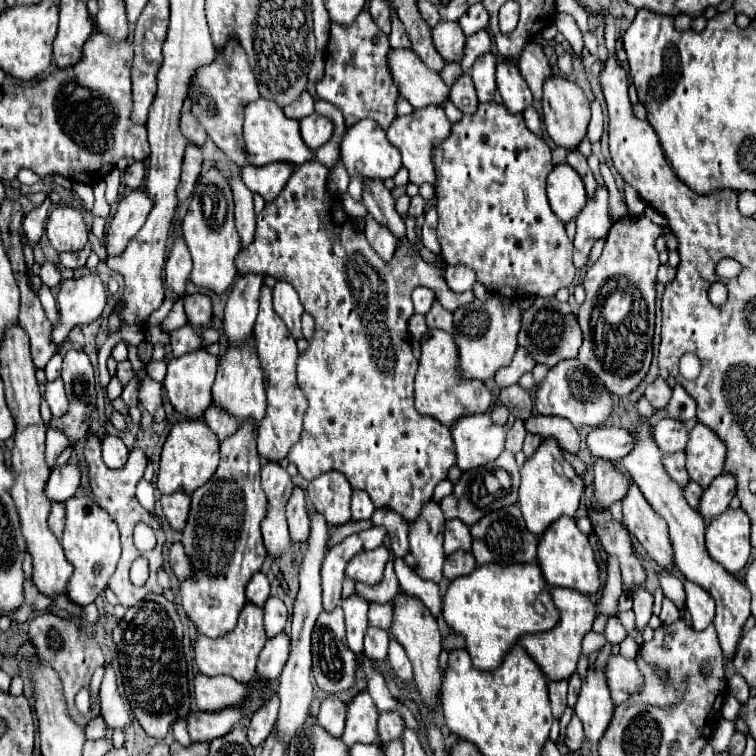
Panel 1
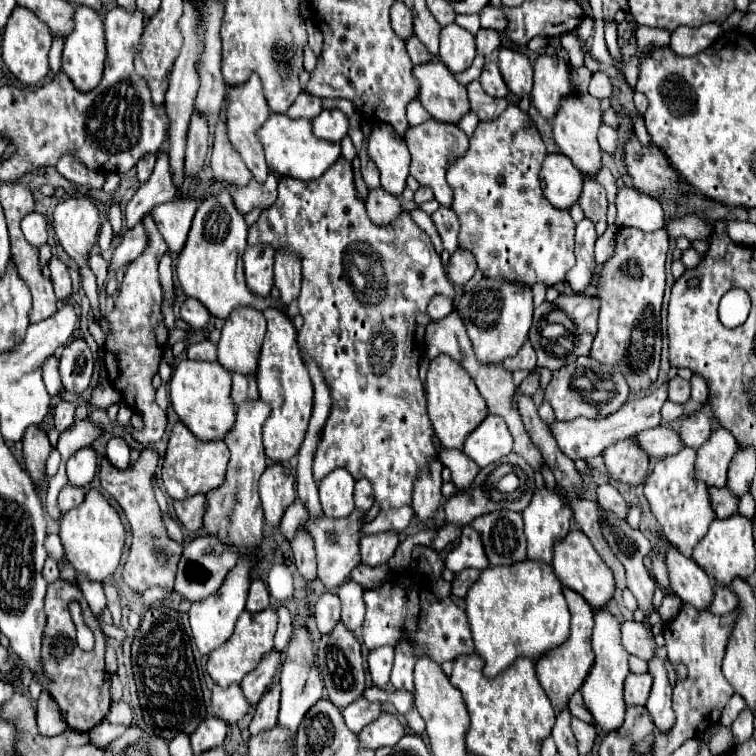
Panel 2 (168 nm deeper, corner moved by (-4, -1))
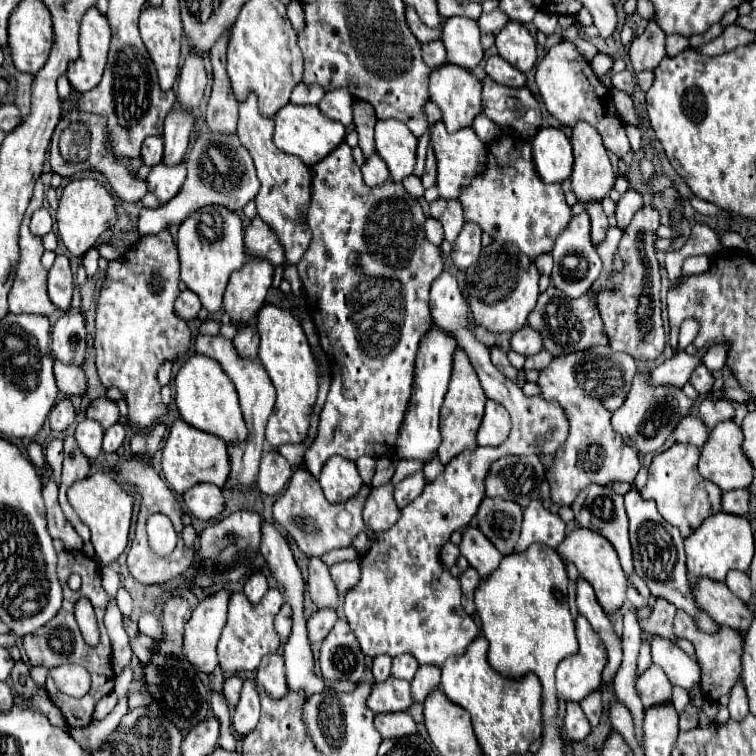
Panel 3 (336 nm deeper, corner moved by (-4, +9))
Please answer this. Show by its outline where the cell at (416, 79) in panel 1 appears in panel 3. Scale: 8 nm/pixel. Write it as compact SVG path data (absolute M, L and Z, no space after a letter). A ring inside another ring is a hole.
M444 64L430 76L430 98L434 104L440 106L442 110L442 122L450 132L456 132L460 128L472 128L472 122L478 114L482 114L482 82L470 74L468 70L454 66L454 64Z

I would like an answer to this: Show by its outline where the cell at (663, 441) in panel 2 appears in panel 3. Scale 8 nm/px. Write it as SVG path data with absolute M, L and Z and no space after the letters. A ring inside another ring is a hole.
M686 416L678 426L674 428L674 438L676 442L686 442L692 446L704 446L704 442L710 436L710 428L698 418L698 416Z

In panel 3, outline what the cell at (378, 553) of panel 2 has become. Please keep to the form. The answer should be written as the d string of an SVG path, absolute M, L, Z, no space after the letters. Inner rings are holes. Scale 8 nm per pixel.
M386 482L382 486L372 486L362 514L366 528L372 532L382 532L394 526L400 518L400 510L394 500L394 484Z

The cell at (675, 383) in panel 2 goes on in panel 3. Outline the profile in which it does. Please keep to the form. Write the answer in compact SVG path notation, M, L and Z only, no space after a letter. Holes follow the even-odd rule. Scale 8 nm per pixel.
M702 364L698 366L698 370L694 370L694 374L690 376L690 382L698 390L698 394L708 394L714 384L714 374Z

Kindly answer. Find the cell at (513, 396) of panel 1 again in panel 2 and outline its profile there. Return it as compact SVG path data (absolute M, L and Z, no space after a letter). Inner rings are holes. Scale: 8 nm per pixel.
M532 372L532 374L518 386L518 392L524 394L524 396L534 396L536 390L538 390L538 374Z

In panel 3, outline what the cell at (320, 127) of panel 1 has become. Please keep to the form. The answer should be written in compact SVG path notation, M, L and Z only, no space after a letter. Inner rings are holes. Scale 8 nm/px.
M334 88L326 92L326 96L320 100L318 106L328 118L334 118L344 126L348 126L352 122L352 104L354 104L354 96L350 94L350 90Z

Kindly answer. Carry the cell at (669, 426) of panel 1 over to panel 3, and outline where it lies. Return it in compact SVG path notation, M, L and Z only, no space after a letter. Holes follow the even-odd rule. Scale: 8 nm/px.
M704 398L698 404L698 416L702 418L702 422L706 422L706 426L714 428L718 422L734 418L734 404L726 398L722 398L722 400Z

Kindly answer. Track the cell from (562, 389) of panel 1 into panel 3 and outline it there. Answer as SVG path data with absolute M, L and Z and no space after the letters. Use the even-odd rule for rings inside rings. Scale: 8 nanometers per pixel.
M610 346L556 356L548 368L540 370L540 396L544 400L558 402L570 422L570 434L564 448L556 450L554 462L546 468L546 480L550 484L554 504L570 506L570 502L578 496L578 490L588 484L632 482L636 478L640 470L640 456L634 446L624 446L622 438L610 424L614 410L618 410L626 400L634 374L634 358L614 352ZM591 444L596 444L596 448L586 448Z

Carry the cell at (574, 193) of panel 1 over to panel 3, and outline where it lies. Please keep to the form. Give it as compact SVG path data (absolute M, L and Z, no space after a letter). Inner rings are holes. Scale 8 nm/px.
M540 128L532 138L532 158L544 182L564 182L574 166L570 138L558 128Z

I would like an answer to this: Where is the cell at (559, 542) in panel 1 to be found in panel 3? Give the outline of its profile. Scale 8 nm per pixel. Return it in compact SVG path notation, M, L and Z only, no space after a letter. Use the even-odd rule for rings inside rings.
M576 528L574 532L570 532L562 546L558 546L558 554L566 560L566 562L574 562L578 568L578 574L588 580L596 592L596 598L600 602L600 606L604 608L606 614L614 614L616 610L622 608L624 600L626 600L626 574L618 562L616 550L610 546L610 542L606 542L606 538L602 538L598 532L594 530L582 530Z

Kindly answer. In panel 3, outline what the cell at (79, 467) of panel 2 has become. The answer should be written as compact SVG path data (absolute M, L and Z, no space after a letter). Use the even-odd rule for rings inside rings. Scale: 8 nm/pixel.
M82 420L76 426L76 438L78 438L78 446L82 446L82 452L94 460L100 450L102 450L102 436L104 436L104 428L94 422L94 420Z

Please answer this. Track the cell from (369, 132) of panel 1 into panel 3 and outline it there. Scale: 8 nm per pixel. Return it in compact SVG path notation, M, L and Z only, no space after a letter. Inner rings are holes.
M380 120L376 124L376 152L382 156L394 182L402 182L414 172L416 136L400 120Z

